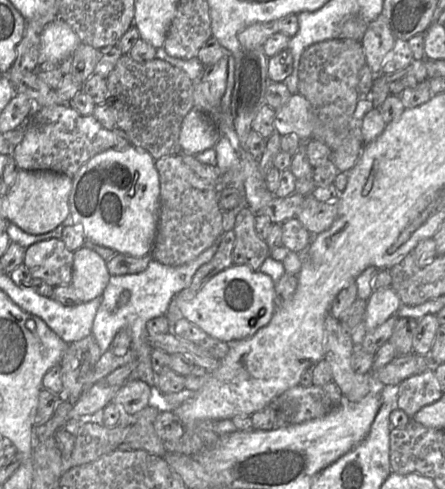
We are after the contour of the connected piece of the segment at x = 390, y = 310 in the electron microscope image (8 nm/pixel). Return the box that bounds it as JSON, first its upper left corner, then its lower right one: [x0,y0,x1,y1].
[363,287,402,331]

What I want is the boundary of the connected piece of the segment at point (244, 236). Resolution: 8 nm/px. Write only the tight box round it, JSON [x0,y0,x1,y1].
[232,208,270,271]

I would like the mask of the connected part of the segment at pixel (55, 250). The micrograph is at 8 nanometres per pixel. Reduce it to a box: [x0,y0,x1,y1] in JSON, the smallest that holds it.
[23,238,73,287]

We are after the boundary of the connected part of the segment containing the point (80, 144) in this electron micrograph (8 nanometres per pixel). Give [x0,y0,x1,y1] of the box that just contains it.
[12,104,115,178]

